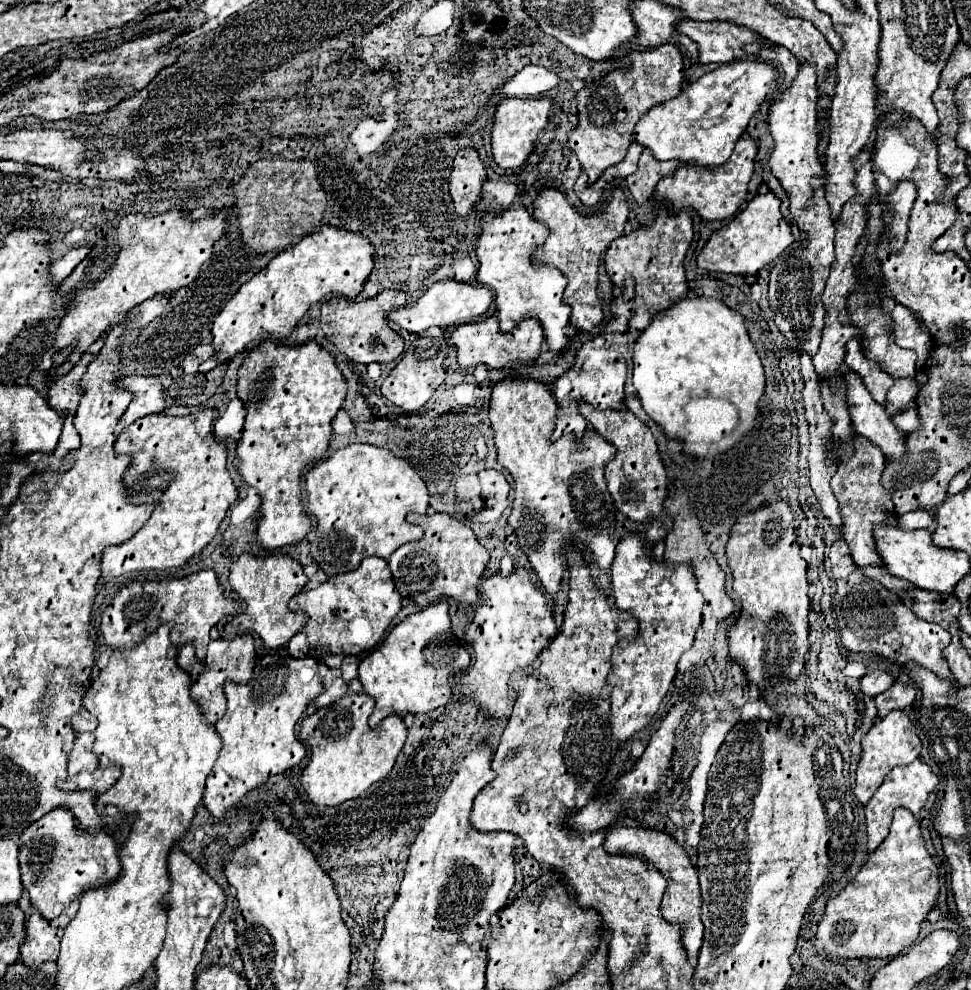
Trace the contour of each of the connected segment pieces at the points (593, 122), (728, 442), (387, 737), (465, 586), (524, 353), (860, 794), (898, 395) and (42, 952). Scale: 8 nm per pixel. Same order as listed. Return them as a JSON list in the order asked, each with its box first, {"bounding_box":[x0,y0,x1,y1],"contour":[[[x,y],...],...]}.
[{"bounding_box":[568,44,682,184],"contour":[[[664,44],[654,50],[632,52],[630,70],[612,70],[578,92],[578,126],[570,134],[568,144],[588,174],[588,184],[594,184],[606,168],[618,164],[626,156],[638,120],[650,108],[678,96],[682,80],[682,54],[676,46]]]},{"bounding_box":[632,296,764,448],"contour":[[[690,296],[686,300],[680,300],[678,304],[672,304],[664,312],[658,312],[654,316],[652,324],[636,340],[632,362],[634,362],[632,384],[640,396],[640,402],[646,410],[646,414],[666,432],[668,438],[672,438],[672,440],[678,438],[680,428],[686,422],[686,416],[682,412],[684,404],[690,398],[704,398],[704,396],[726,398],[738,406],[740,424],[734,430],[734,434],[724,440],[724,444],[722,444],[724,448],[726,446],[732,448],[754,426],[756,416],[758,416],[758,402],[764,394],[764,370],[762,370],[760,356],[758,356],[752,340],[748,338],[742,316],[736,310],[728,308],[724,302],[704,298],[704,296],[698,296],[698,298]]]},{"bounding_box":[300,692,408,806],"contour":[[[348,692],[334,704],[312,712],[300,724],[302,744],[310,750],[310,762],[300,776],[300,784],[316,806],[338,806],[352,800],[392,770],[408,730],[400,716],[388,716],[372,730],[368,726],[372,708],[374,700],[368,694]]]},{"bounding_box":[388,514,490,608],"contour":[[[410,514],[408,520],[424,528],[424,538],[400,546],[388,558],[388,566],[400,596],[408,598],[420,608],[428,608],[444,598],[474,604],[478,600],[478,584],[490,558],[488,550],[478,544],[474,532],[450,514]]]},{"bounding_box":[452,316,544,370],"contour":[[[496,316],[484,318],[480,322],[472,322],[472,324],[462,324],[452,332],[452,344],[456,344],[458,348],[458,364],[462,368],[476,368],[480,364],[492,370],[506,370],[506,368],[512,370],[520,366],[530,366],[538,360],[542,342],[544,342],[542,328],[540,324],[536,324],[536,320],[532,320],[532,316],[524,318],[510,332],[502,332],[498,328]]]},{"bounding_box":[854,710,922,804],"contour":[[[892,710],[888,716],[884,716],[880,722],[876,722],[868,730],[868,734],[862,738],[862,758],[858,764],[856,788],[854,788],[854,794],[862,804],[870,802],[870,798],[874,796],[874,792],[878,790],[878,786],[882,784],[882,780],[894,766],[908,766],[910,762],[914,762],[920,756],[922,742],[916,736],[912,726],[914,724],[908,720],[908,716],[902,710]]]},{"bounding_box":[884,378,918,416],"contour":[[[898,378],[898,380],[894,380],[894,386],[890,388],[886,404],[884,404],[886,412],[890,416],[894,416],[898,412],[908,410],[914,404],[916,392],[918,392],[918,382],[916,380],[910,380],[910,378]]]},{"bounding_box":[20,898,78,966],"contour":[[[78,898],[54,920],[44,920],[40,914],[32,912],[26,922],[26,938],[20,946],[22,962],[28,966],[38,966],[46,960],[56,960],[60,950],[60,938],[64,928],[78,912]]]}]

